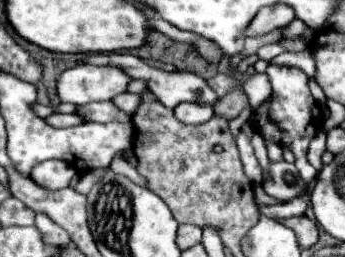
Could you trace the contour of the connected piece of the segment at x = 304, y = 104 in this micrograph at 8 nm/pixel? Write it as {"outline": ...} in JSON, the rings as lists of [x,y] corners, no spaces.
{"outline":[[[269,65],[267,67],[267,75],[271,79],[273,85],[273,93],[267,101],[263,101],[257,109],[251,109],[251,123],[255,125],[257,133],[267,141],[267,143],[277,143],[281,147],[289,147],[295,153],[296,164],[300,162],[301,178],[306,183],[305,191],[300,195],[303,196],[307,192],[307,188],[314,179],[317,171],[315,168],[310,170],[311,165],[307,161],[307,147],[311,143],[311,139],[317,133],[319,127],[319,119],[321,115],[315,115],[315,99],[309,93],[307,87],[307,75],[301,69],[295,67],[277,67],[277,65]]]}

